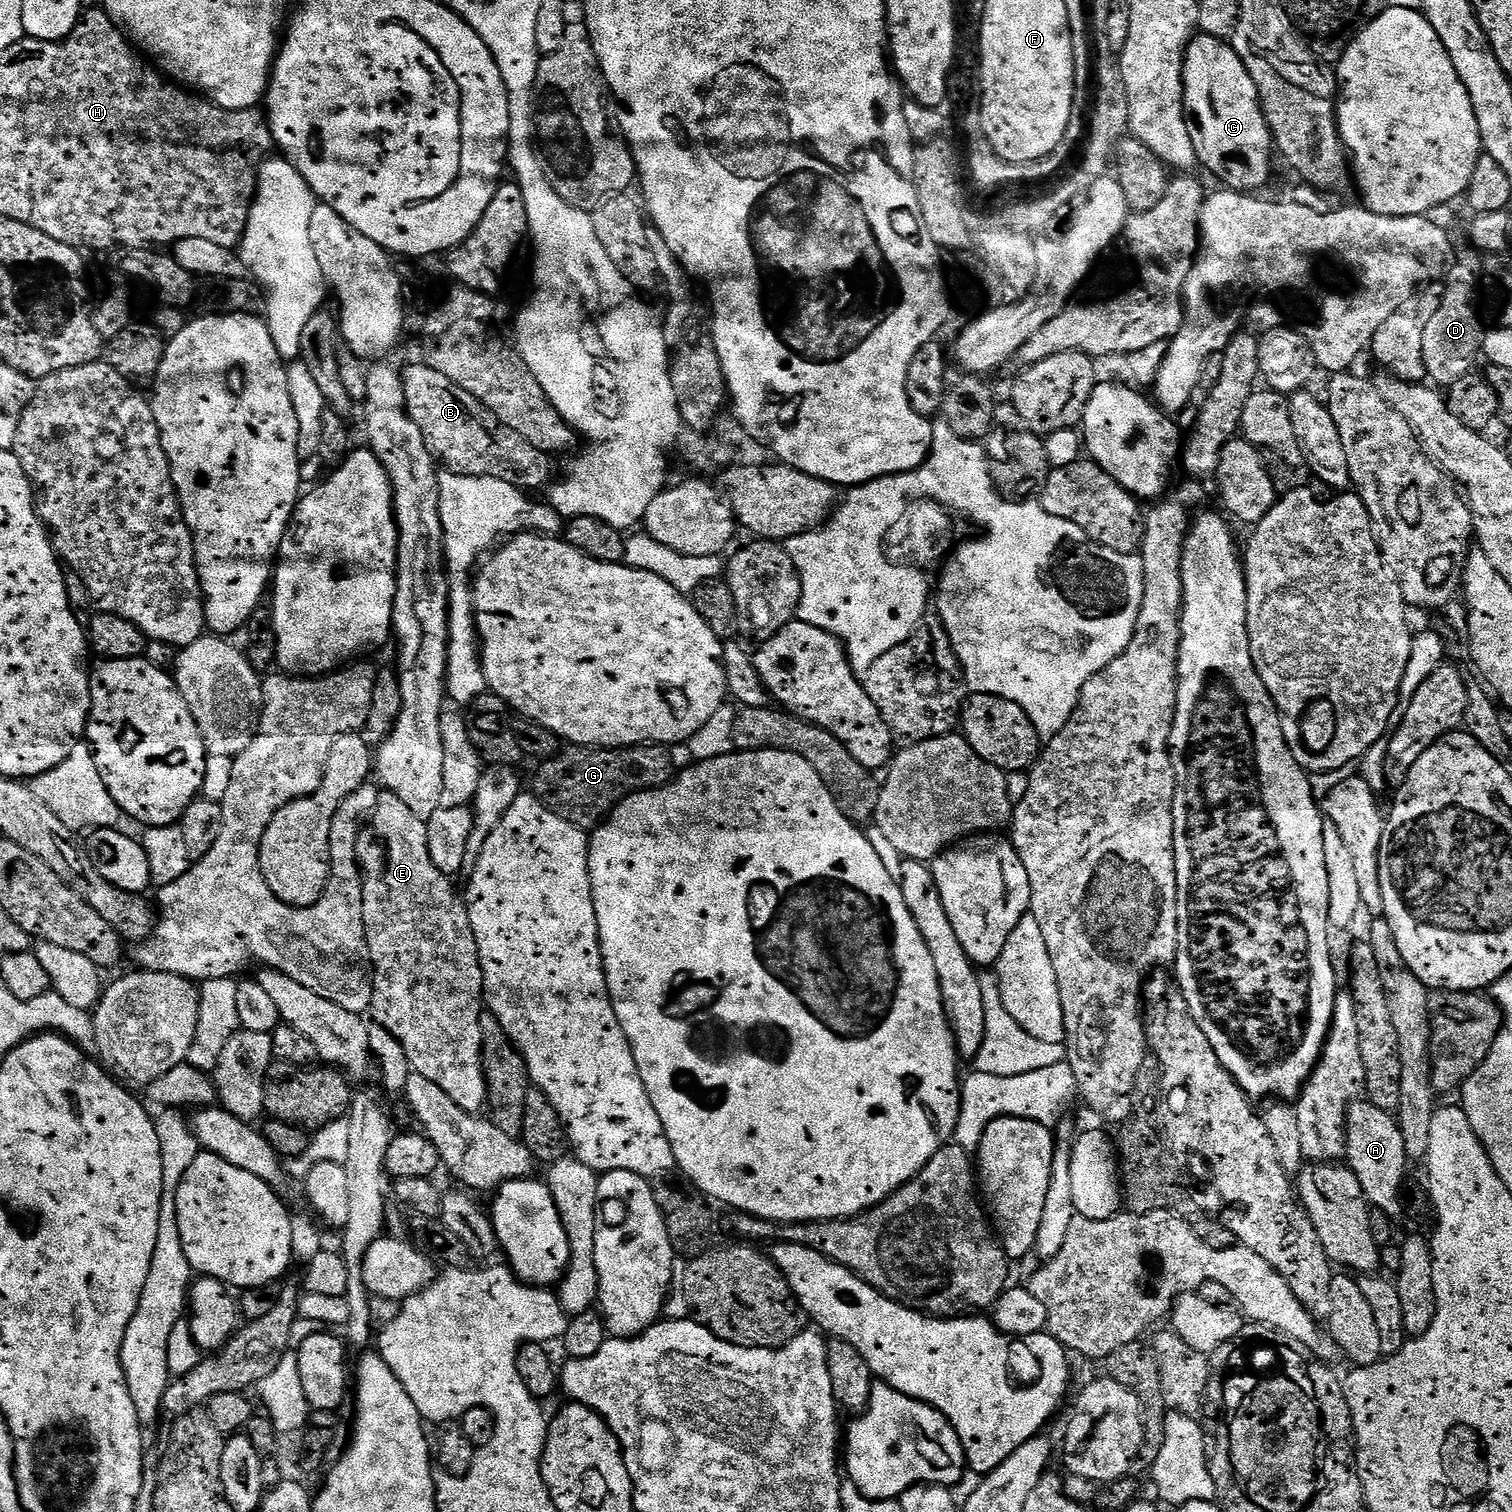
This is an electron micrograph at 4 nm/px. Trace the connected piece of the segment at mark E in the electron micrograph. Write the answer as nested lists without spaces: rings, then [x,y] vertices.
[[[387,790],[381,791],[376,809],[373,810],[366,827],[360,833],[360,843],[358,845],[358,863],[360,875],[364,885],[364,901],[362,910],[364,911],[364,929],[366,930],[366,942],[368,943],[368,957],[372,960],[372,1006],[370,1009],[371,1019],[382,1025],[390,1034],[394,1034],[406,1050],[408,1067],[411,1071],[422,1074],[422,1078],[430,1078],[430,1082],[435,1082],[437,1086],[442,1086],[458,1106],[467,1112],[479,1113],[480,1107],[489,1103],[488,1079],[484,1076],[484,1047],[482,1046],[482,1014],[486,1010],[484,1002],[484,975],[482,974],[482,962],[478,954],[478,942],[474,938],[474,930],[470,926],[470,914],[465,897],[455,888],[453,877],[442,874],[438,866],[434,866],[434,858],[430,856],[430,846],[428,845],[428,826],[402,798],[398,798],[394,793]]]

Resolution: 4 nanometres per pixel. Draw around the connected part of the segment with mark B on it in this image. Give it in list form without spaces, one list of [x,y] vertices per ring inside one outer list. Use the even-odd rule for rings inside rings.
[[[426,362],[403,369],[404,397],[412,421],[422,430],[426,446],[447,471],[463,476],[485,476],[510,482],[510,486],[533,490],[547,489],[553,483],[553,453],[538,450],[526,442],[518,430],[510,430],[474,394],[462,390],[446,374],[434,370]]]

